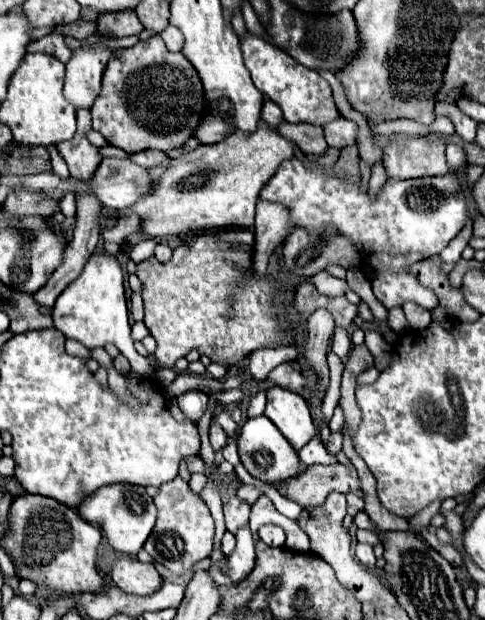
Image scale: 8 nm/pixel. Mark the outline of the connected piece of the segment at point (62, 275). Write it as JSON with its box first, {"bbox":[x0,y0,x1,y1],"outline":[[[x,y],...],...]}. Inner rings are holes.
{"bbox":[35,196,103,306],"outline":[[[77,196],[77,224],[75,224],[75,232],[73,232],[73,240],[67,244],[67,254],[63,260],[63,266],[59,266],[59,270],[55,270],[55,274],[47,280],[47,284],[35,292],[35,298],[39,298],[39,302],[43,302],[45,306],[53,306],[57,296],[67,288],[67,284],[71,284],[83,270],[87,258],[93,254],[97,242],[99,242],[99,234],[101,234],[101,210],[103,204],[99,202],[99,198],[95,196]]]}

